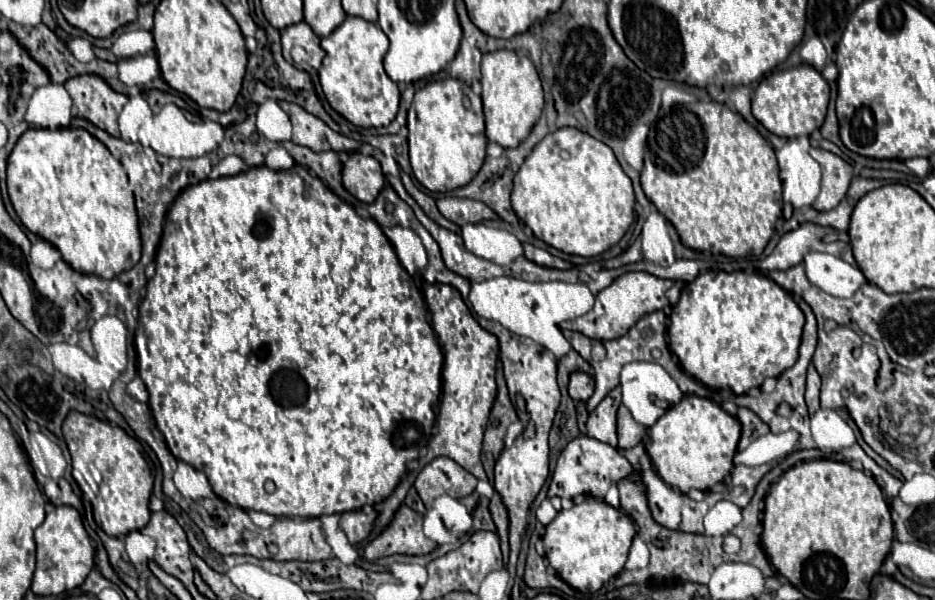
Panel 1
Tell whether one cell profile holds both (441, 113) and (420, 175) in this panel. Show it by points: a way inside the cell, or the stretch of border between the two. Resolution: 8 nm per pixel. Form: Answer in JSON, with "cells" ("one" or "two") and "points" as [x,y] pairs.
{"cells":"one","points":[[446,145],[439,176],[430,182]]}

